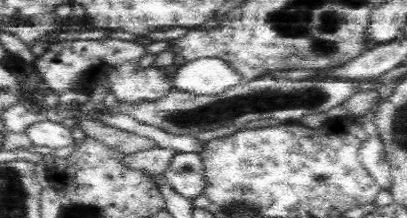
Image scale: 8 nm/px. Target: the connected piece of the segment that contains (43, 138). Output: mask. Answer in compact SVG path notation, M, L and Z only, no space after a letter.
M46 119L30 126L25 134L27 134L34 145L57 149L72 145L72 130L70 123L55 123Z

